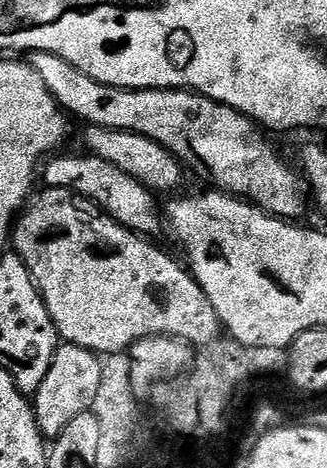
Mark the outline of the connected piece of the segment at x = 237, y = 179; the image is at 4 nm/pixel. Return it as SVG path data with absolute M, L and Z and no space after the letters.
M46 51L32 52L27 62L35 69L35 73L39 73L39 77L43 77L43 85L47 85L47 89L53 94L61 110L72 116L74 120L75 118L86 119L84 122L90 127L102 127L108 131L130 131L153 139L159 145L166 147L171 154L184 160L186 164L189 162L191 166L197 167L201 163L202 169L213 178L212 186L216 190L256 203L270 215L276 215L278 219L297 221L304 213L307 191L303 186L302 176L295 170L294 164L292 167L277 152L276 145L268 139L270 136L252 119L248 119L235 108L209 99L206 95L198 95L195 91L184 89L126 91L124 87L108 87L87 77L87 73L83 73L75 65Z

